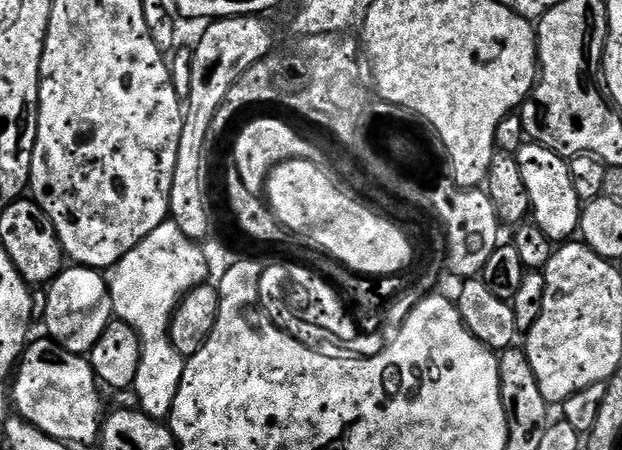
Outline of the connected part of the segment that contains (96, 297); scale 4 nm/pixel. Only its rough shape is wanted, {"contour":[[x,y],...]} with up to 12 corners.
{"contour":[[68,266],[47,285],[42,321],[66,350],[91,353],[114,319],[107,279]]}

